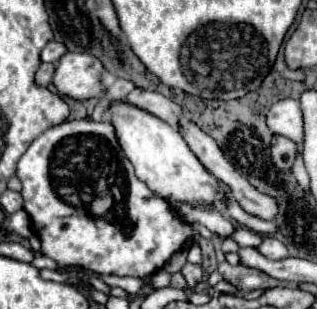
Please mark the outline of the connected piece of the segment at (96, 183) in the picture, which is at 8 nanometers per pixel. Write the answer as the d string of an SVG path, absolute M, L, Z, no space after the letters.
M82 118L44 130L18 160L16 176L22 182L24 210L30 214L34 232L42 242L42 254L62 266L74 264L100 274L144 278L160 270L194 232L190 224L174 216L164 198L158 198L144 182L136 178L134 166L122 152L110 122Z

